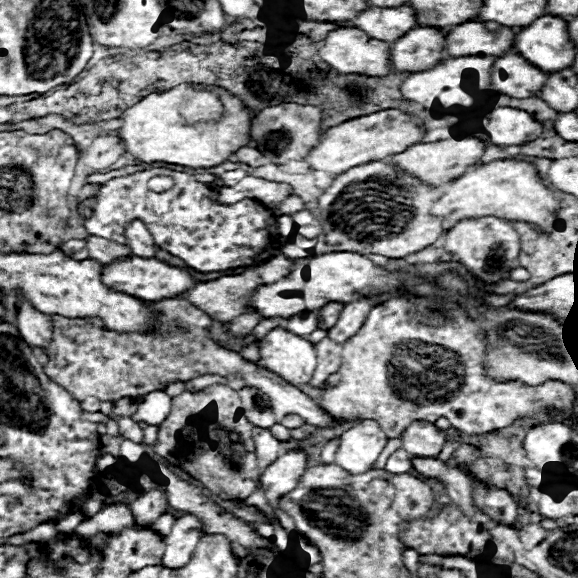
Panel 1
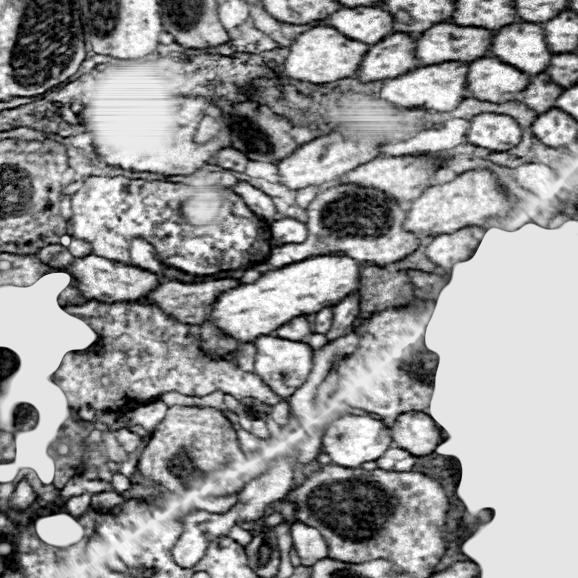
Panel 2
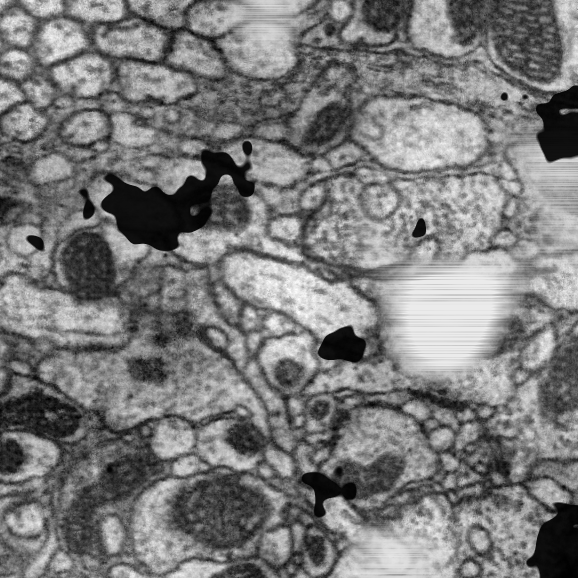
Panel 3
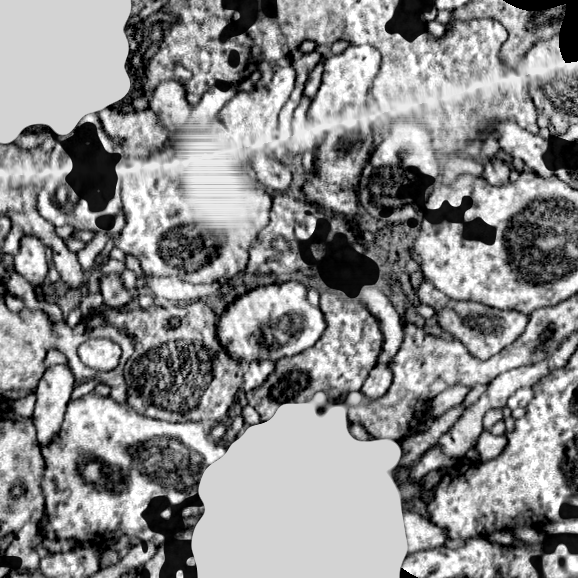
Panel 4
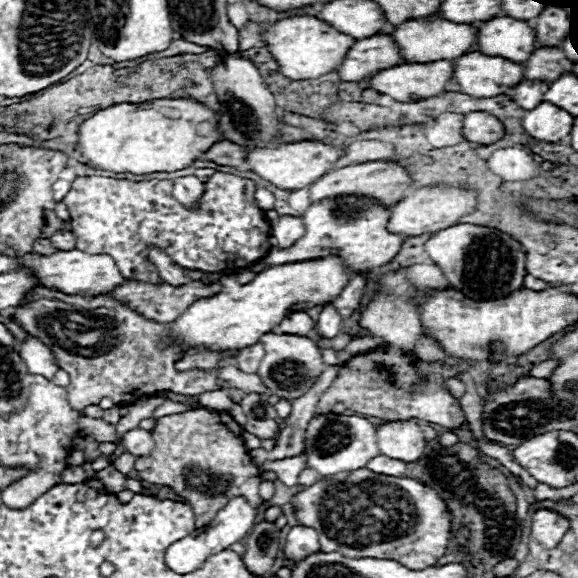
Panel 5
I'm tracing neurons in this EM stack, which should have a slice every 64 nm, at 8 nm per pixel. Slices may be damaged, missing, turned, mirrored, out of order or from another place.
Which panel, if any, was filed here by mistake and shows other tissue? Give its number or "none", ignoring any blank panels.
4

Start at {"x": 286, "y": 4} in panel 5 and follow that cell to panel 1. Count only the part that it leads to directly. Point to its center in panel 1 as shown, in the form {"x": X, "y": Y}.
{"x": 339, "y": 0}

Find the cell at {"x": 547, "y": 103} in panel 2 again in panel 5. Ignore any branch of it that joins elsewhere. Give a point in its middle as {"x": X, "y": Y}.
{"x": 529, "y": 94}

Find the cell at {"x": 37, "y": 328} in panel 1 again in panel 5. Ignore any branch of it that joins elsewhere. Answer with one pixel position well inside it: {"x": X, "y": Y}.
{"x": 41, "y": 361}

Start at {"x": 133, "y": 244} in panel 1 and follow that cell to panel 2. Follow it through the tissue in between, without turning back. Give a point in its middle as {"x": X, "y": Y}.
{"x": 142, "y": 255}

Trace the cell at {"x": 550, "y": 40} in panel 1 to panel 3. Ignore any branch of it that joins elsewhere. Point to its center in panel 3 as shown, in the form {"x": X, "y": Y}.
{"x": 59, "y": 38}

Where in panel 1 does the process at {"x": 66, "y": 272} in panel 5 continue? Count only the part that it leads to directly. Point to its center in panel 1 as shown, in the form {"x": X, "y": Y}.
{"x": 149, "y": 280}

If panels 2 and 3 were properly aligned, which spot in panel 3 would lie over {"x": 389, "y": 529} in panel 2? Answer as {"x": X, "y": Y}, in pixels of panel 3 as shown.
{"x": 194, "y": 534}

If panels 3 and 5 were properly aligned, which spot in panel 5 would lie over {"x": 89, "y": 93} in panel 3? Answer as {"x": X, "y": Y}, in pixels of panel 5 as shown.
{"x": 488, "y": 93}

